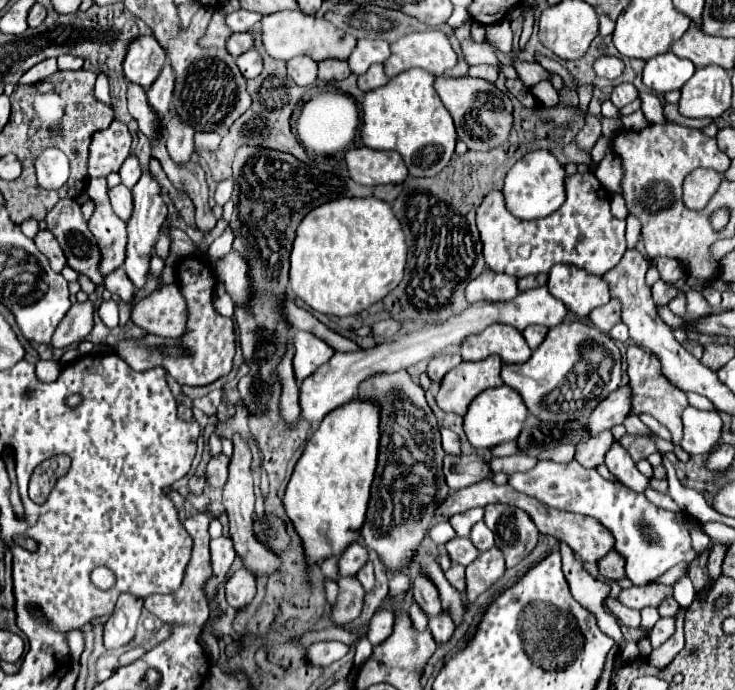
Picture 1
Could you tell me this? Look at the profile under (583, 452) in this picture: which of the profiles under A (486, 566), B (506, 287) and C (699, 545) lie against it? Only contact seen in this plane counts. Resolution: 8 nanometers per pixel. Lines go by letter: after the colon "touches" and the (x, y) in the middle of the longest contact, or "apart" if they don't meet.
A: apart
B: apart
C: apart

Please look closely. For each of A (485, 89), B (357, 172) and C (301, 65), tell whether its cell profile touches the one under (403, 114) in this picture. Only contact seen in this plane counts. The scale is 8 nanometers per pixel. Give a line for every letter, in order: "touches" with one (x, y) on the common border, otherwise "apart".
A: touches (445, 107)
B: touches (391, 150)
C: apart

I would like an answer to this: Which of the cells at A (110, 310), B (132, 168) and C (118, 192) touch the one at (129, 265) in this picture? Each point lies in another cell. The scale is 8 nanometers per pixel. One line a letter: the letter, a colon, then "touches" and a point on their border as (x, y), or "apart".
A: apart
B: touches (136, 182)
C: touches (132, 205)

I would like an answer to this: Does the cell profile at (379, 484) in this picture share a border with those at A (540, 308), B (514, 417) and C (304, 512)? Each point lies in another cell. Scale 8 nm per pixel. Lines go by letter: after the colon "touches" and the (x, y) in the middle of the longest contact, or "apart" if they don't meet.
A: touches (379, 373)
B: apart
C: touches (377, 459)

